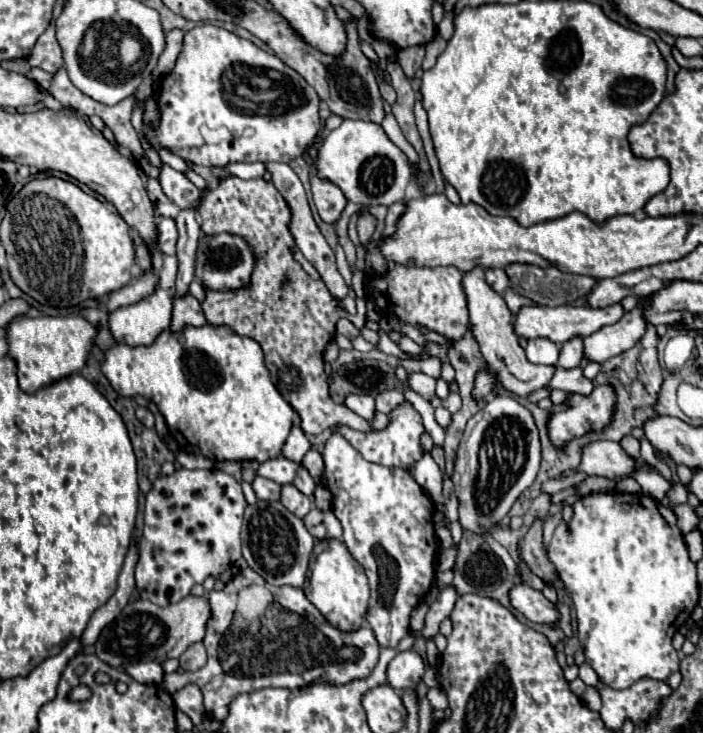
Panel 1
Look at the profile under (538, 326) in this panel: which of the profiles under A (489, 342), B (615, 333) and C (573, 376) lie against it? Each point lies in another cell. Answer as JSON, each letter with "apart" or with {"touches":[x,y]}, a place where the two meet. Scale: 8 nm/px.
{"A":{"touches":[513,328]},"B":{"touches":[604,326]},"C":"apart"}

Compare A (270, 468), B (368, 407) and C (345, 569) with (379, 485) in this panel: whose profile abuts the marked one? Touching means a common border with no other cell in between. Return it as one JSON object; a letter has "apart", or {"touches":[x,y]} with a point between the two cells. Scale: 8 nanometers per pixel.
{"A":"apart","B":"apart","C":{"touches":[365,575]}}

